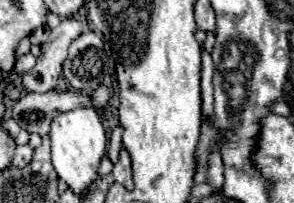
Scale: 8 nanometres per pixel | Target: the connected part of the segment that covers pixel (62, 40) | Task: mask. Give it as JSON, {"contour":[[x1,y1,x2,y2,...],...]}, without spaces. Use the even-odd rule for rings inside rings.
{"contour":[[76,16,64,18,42,44,42,54,36,60,36,66,24,74,22,84,28,92,48,92,58,82,58,70,66,60,68,46,86,30,86,22]]}

